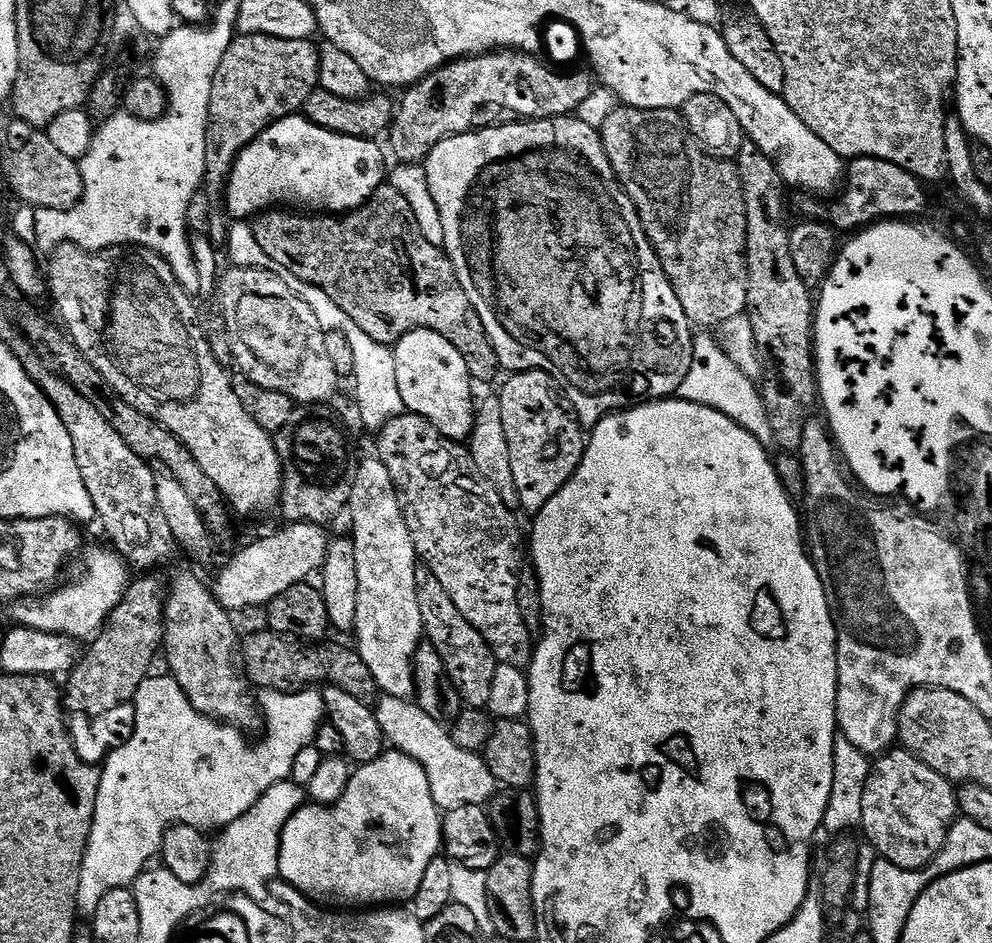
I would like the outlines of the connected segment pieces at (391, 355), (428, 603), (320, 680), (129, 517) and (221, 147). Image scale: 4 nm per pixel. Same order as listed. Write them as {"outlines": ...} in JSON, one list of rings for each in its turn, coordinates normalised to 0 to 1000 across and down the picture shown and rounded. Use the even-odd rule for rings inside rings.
{"outlines":[[[[286,288],[285,295],[288,303],[295,305],[310,321],[313,329],[317,329],[321,341],[328,350],[349,354],[349,363],[353,363],[353,371],[357,371],[358,392],[355,401],[356,404],[359,403],[360,407],[357,421],[363,431],[363,438],[370,457],[382,457],[389,448],[406,440],[409,434],[399,404],[398,372],[390,365],[377,363],[377,358],[373,358],[373,354],[369,354],[362,348],[321,303],[304,299],[299,293],[291,288]]],[[[420,601],[417,621],[421,626],[421,647],[425,647],[430,682],[435,683],[438,689],[442,689],[460,735],[471,750],[491,752],[494,727],[498,723],[498,710],[502,703],[496,695],[496,686],[488,680],[486,672],[482,672],[482,668],[478,668],[478,664],[474,664],[474,660],[470,660],[470,655],[466,655],[462,643],[454,638],[454,630],[446,626],[446,617],[438,613],[432,602]]],[[[265,668],[258,670],[250,680],[244,683],[244,712],[259,731],[271,734],[304,734],[318,731],[320,727],[334,727],[343,730],[349,736],[361,740],[361,744],[378,748],[384,737],[382,727],[378,723],[377,715],[365,702],[363,692],[358,686],[346,687],[343,683],[331,683],[332,681],[303,681],[289,674],[282,674],[279,670]]],[[[17,358],[11,362],[10,368],[19,380],[23,393],[28,393],[29,401],[54,431],[58,443],[63,443],[63,452],[67,452],[71,469],[75,469],[75,486],[79,490],[83,511],[87,511],[87,520],[95,532],[97,551],[113,572],[112,580],[134,603],[157,604],[160,598],[172,592],[175,574],[167,548],[159,537],[158,502],[153,501],[154,493],[135,481],[135,477],[123,469],[119,456],[115,456],[115,452],[111,452],[111,448],[99,439],[97,431],[89,426],[79,414],[75,414],[75,409],[71,409],[71,405],[59,393],[49,389],[27,361]]],[[[252,36],[251,38],[239,37],[234,48],[224,57],[224,67],[220,70],[220,78],[216,78],[216,91],[212,95],[212,121],[210,122],[210,141],[208,142],[208,180],[206,181],[205,203],[210,203],[210,208],[216,215],[225,217],[228,212],[230,190],[234,183],[234,175],[242,166],[242,160],[252,151],[256,151],[267,138],[279,127],[286,127],[289,123],[297,123],[305,116],[308,104],[323,92],[323,52],[315,42],[289,42],[288,40],[276,40],[264,36]]]]}

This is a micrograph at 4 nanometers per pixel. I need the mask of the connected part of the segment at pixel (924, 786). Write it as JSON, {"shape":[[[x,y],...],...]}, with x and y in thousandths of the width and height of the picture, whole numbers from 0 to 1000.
{"shape":[[[896,795],[882,807],[875,823],[873,842],[869,842],[869,882],[875,885],[876,893],[890,911],[909,923],[932,920],[951,901],[956,882],[965,869],[966,840],[960,828],[938,817],[924,802],[910,795]]]}

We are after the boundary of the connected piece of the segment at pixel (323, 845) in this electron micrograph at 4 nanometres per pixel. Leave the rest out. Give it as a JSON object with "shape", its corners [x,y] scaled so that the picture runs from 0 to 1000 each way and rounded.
{"shape":[[[389,795],[377,808],[362,811],[356,818],[353,829],[347,841],[336,853],[307,852],[294,864],[292,872],[284,880],[284,893],[282,894],[282,927],[281,932],[287,937],[294,938],[302,945],[303,950],[310,951],[316,957],[326,957],[331,961],[346,961],[351,965],[359,965],[364,961],[403,961],[406,957],[413,957],[417,948],[421,948],[421,938],[425,936],[425,926],[429,918],[446,903],[446,862],[444,856],[438,850],[433,842],[433,825],[417,804],[398,795]]]}

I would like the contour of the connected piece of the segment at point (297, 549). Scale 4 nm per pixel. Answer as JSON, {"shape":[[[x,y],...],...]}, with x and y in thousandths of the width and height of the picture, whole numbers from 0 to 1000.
{"shape":[[[291,555],[283,564],[266,568],[250,577],[226,603],[216,618],[218,636],[231,650],[239,651],[245,645],[265,646],[280,630],[292,626],[292,621],[305,619],[318,612],[329,596],[333,568],[322,556]]]}

